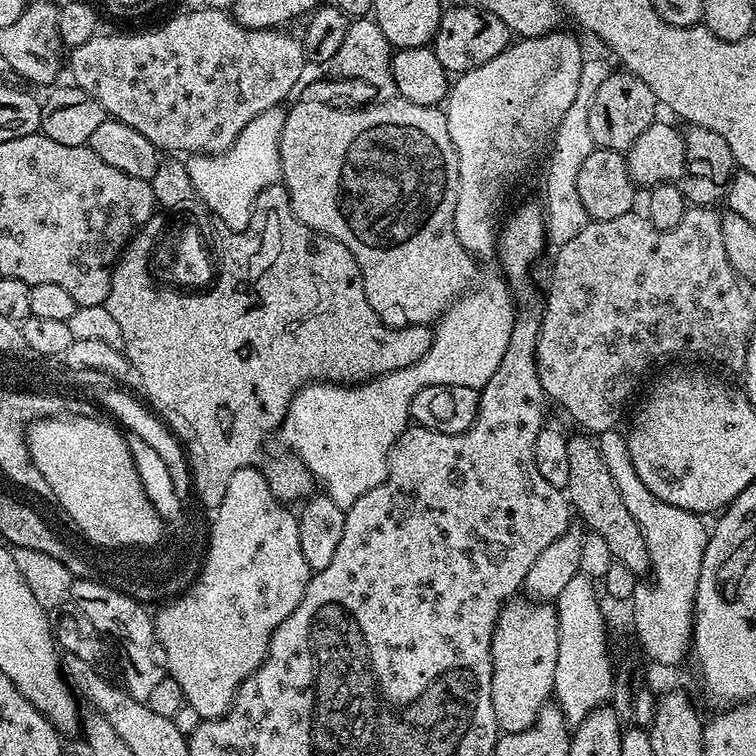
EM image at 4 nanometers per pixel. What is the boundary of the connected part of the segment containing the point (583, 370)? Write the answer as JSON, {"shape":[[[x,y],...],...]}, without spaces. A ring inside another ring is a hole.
{"shape":[[[692,206],[688,213],[674,226],[674,230],[658,230],[649,222],[647,215],[633,210],[622,214],[618,218],[605,220],[592,220],[577,234],[570,238],[570,242],[559,245],[556,261],[552,264],[552,289],[542,304],[544,317],[540,323],[540,337],[536,347],[536,365],[538,378],[542,382],[542,390],[549,401],[561,404],[578,423],[581,429],[592,434],[610,432],[617,427],[616,424],[624,416],[624,407],[628,399],[636,392],[640,379],[648,372],[652,360],[668,360],[676,351],[685,352],[688,356],[705,356],[716,364],[725,364],[728,368],[743,369],[746,362],[748,340],[754,334],[752,328],[752,312],[744,301],[744,292],[741,281],[730,266],[730,258],[726,256],[726,242],[722,240],[720,229],[720,212],[712,206]]]}

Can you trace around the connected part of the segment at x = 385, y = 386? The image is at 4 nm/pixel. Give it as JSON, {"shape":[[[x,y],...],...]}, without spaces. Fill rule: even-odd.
{"shape":[[[497,278],[478,288],[456,297],[435,325],[430,350],[418,358],[418,362],[355,386],[309,382],[290,402],[278,428],[280,440],[292,451],[289,453],[294,454],[295,459],[311,470],[319,483],[320,480],[324,483],[323,491],[339,508],[346,510],[358,502],[366,490],[374,490],[374,486],[379,484],[380,474],[387,473],[388,456],[398,437],[409,427],[409,409],[418,390],[426,390],[426,386],[470,386],[479,390],[494,378],[494,370],[498,370],[498,362],[502,362],[502,354],[506,354],[506,346],[510,346],[510,330],[514,330],[517,309],[513,293],[503,279]]]}

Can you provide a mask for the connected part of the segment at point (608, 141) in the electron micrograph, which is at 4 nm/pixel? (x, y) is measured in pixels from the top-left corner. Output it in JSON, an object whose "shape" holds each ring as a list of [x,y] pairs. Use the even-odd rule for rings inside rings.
{"shape":[[[613,71],[602,82],[594,103],[590,105],[590,138],[598,148],[609,148],[615,152],[627,153],[628,148],[642,134],[642,130],[657,123],[656,108],[658,101],[654,90],[642,82],[633,72]]]}

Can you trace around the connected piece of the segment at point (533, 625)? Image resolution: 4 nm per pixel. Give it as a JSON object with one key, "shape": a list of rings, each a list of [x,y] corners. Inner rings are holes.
{"shape":[[[513,598],[505,604],[492,635],[492,705],[497,729],[501,733],[526,730],[538,718],[544,705],[553,699],[554,666],[558,666],[558,614],[552,602]]]}

